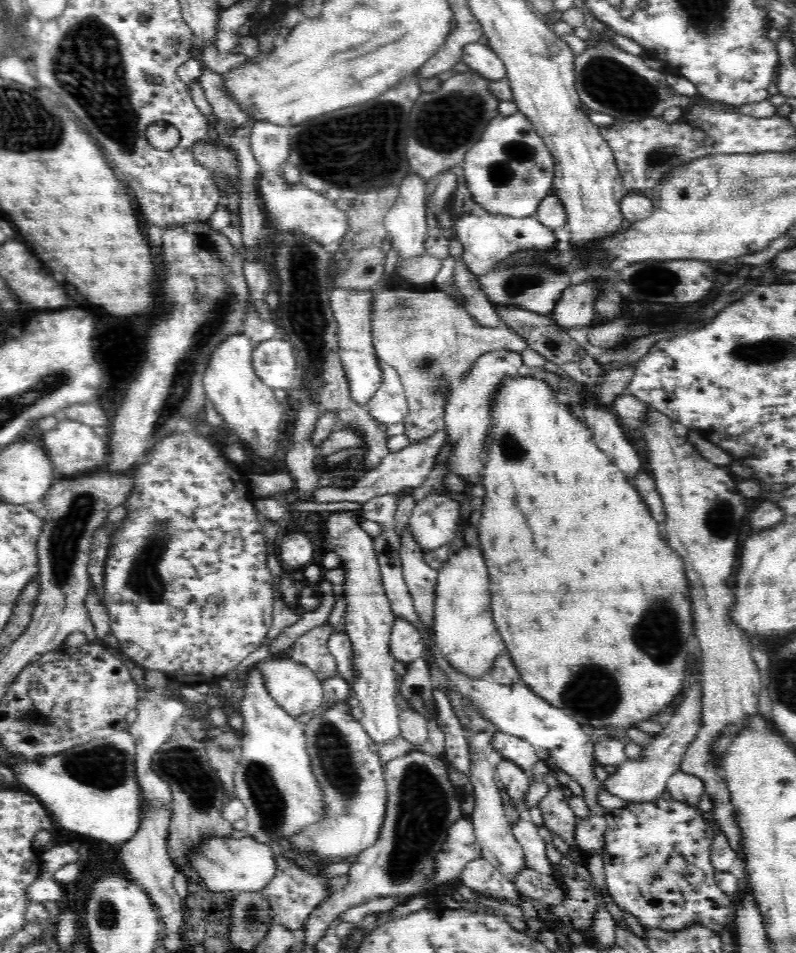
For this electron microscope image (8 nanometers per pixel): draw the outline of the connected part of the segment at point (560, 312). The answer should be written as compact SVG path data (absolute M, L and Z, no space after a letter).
M586 282L570 286L560 298L552 315L562 328L584 328L592 326L594 300L598 289L592 289Z

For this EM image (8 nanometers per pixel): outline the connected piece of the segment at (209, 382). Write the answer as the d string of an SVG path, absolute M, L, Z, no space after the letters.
M242 333L230 337L213 351L205 370L203 387L216 412L226 420L228 426L238 434L240 440L248 442L248 448L260 458L272 458L278 446L280 424L284 418L284 405L274 398L274 389L264 384L253 367L252 342Z

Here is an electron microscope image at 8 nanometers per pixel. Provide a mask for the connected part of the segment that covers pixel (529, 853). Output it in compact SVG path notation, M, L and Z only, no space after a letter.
M519 820L516 824L512 824L512 829L520 847L524 849L526 866L551 877L557 876L555 866L546 855L544 839L538 835L539 828L532 821Z

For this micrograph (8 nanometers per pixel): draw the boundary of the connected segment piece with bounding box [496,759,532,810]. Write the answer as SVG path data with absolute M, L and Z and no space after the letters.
M506 759L502 760L496 767L496 776L500 779L500 784L518 810L532 784L524 771L516 763Z

